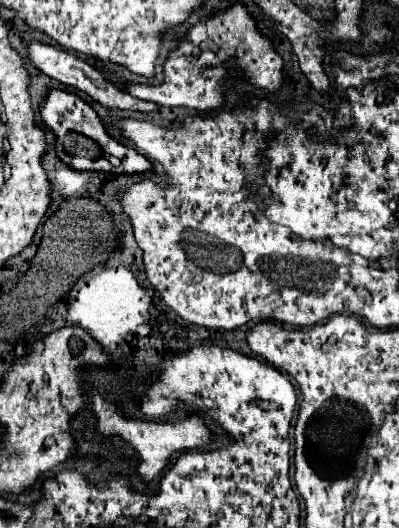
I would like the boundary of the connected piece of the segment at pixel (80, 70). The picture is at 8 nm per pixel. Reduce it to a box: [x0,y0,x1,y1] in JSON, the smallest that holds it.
[28,42,158,114]

